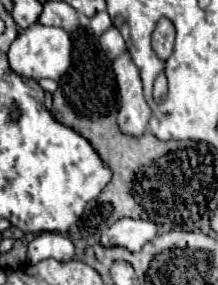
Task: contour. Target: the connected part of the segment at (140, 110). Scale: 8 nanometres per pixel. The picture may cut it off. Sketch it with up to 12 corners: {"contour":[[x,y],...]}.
{"contour":[[127,52],[113,62],[117,124],[127,136],[147,132],[151,110]]}

